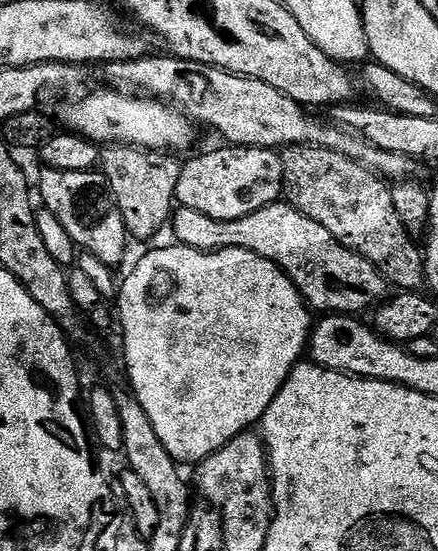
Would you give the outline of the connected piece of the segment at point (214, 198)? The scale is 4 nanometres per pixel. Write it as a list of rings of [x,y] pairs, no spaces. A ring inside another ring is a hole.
[[[230,144],[222,148],[224,150],[211,150],[208,154],[199,154],[180,165],[175,201],[182,209],[205,212],[205,216],[213,216],[213,220],[241,220],[241,216],[249,216],[261,208],[272,206],[284,197],[283,160],[275,150]]]

